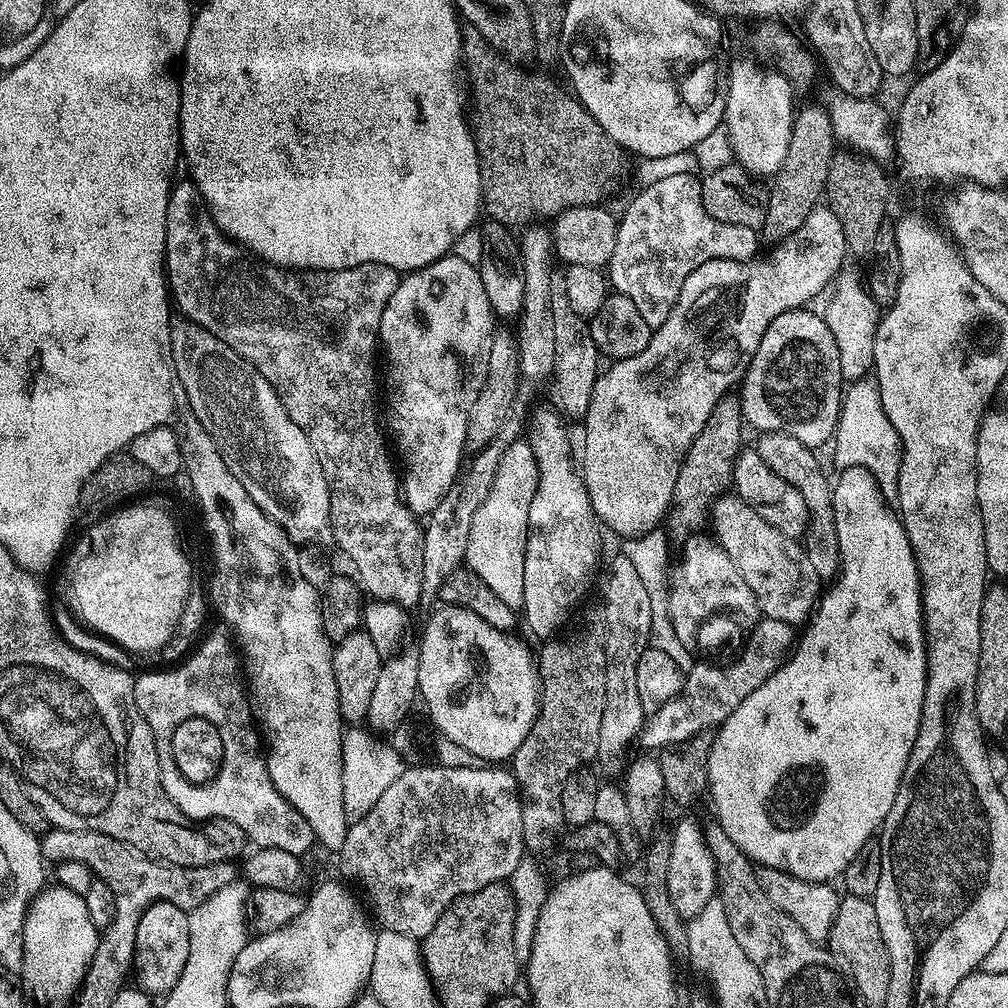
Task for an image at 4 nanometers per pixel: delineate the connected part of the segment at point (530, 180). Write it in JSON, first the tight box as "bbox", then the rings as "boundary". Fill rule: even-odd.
{"bbox":[463,30,629,226],"boundary":[[[472,30],[467,33],[464,39],[464,59],[463,67],[466,69],[466,78],[472,82],[472,92],[470,88],[470,96],[476,102],[476,120],[474,116],[474,135],[476,137],[476,152],[480,156],[480,195],[482,197],[482,208],[491,219],[497,220],[502,224],[509,226],[536,226],[541,222],[555,221],[557,216],[561,216],[566,210],[571,208],[593,207],[604,202],[607,196],[612,196],[624,184],[624,179],[628,176],[628,160],[629,153],[624,151],[624,147],[618,142],[614,142],[614,138],[610,138],[610,134],[606,134],[606,130],[602,130],[602,126],[598,126],[598,122],[594,122],[594,118],[585,110],[583,103],[577,100],[571,91],[559,88],[552,80],[547,80],[544,76],[526,76],[513,61],[505,60],[500,53],[495,52],[485,40],[480,37],[476,31]]]}

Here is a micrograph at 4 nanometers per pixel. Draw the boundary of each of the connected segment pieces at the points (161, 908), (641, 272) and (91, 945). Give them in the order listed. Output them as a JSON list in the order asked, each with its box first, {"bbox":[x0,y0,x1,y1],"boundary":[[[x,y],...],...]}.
[{"bbox":[134,902,190,997],"boundary":[[[170,902],[151,904],[142,914],[142,922],[138,922],[138,938],[136,939],[136,958],[134,976],[137,976],[139,987],[153,997],[163,997],[182,978],[182,970],[186,967],[186,958],[190,954],[190,922],[188,913]]]},{"bbox":[606,174,757,330],"boundary":[[[674,174],[671,178],[658,178],[657,180],[645,183],[643,185],[645,188],[629,202],[628,209],[624,212],[624,217],[622,215],[619,217],[616,226],[618,230],[618,242],[614,244],[614,254],[606,266],[606,275],[611,287],[619,295],[630,298],[630,302],[634,302],[634,306],[638,306],[638,311],[642,314],[642,319],[646,321],[646,326],[650,326],[654,330],[660,328],[662,322],[666,322],[666,318],[670,318],[670,310],[674,310],[674,302],[678,302],[678,294],[682,290],[682,282],[686,282],[686,278],[690,278],[690,274],[694,274],[694,270],[698,270],[698,266],[702,266],[711,260],[739,260],[741,262],[748,262],[753,259],[751,256],[756,252],[757,229],[750,226],[734,226],[730,222],[718,222],[714,218],[710,218],[710,214],[706,214],[706,206],[702,206],[700,181],[701,177],[696,174]]]},{"bbox":[22,886,100,1000],"boundary":[[[59,886],[45,887],[32,900],[28,909],[28,917],[24,920],[22,952],[24,948],[24,976],[40,991],[44,1000],[64,1000],[75,997],[84,983],[84,976],[92,966],[94,950],[100,941],[100,932],[90,922],[90,914],[86,910],[84,897],[77,892]]]}]

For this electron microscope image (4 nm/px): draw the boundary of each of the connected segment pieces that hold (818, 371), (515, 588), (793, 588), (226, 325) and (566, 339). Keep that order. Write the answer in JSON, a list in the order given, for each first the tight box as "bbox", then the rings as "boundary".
[{"bbox":[738,307,842,450],"boundary":[[[793,307],[778,314],[768,324],[768,329],[760,336],[748,361],[748,367],[742,377],[744,389],[738,392],[745,421],[752,424],[761,433],[785,432],[806,447],[816,450],[819,444],[827,445],[836,435],[836,423],[840,420],[842,403],[842,377],[838,362],[838,344],[830,326],[826,326],[823,315],[803,312]]]},{"bbox":[464,438,538,609],"boundary":[[[517,438],[502,456],[498,474],[491,486],[491,492],[474,514],[474,526],[470,528],[470,542],[466,546],[464,564],[467,571],[492,590],[506,606],[523,609],[522,566],[526,566],[526,538],[530,502],[538,490],[538,466],[532,445],[527,439]]]},{"bbox":[710,494,822,625],"boundary":[[[735,494],[716,496],[710,504],[711,516],[714,539],[726,550],[730,562],[738,566],[738,574],[742,574],[754,594],[757,609],[769,620],[803,625],[811,617],[822,592],[822,577],[810,566],[803,543],[770,526],[766,518],[761,518]]]},{"bbox":[164,178,424,609],"boundary":[[[184,178],[181,184],[180,181],[173,183],[170,202],[166,206],[164,267],[168,291],[178,312],[178,307],[180,307],[180,312],[184,315],[181,317],[185,321],[203,328],[214,338],[221,340],[226,346],[230,346],[230,350],[237,352],[246,362],[255,366],[256,372],[262,374],[262,378],[266,378],[266,382],[270,382],[270,386],[278,394],[282,406],[286,406],[290,418],[294,418],[294,422],[298,422],[298,426],[306,434],[318,462],[322,462],[322,470],[328,479],[334,544],[337,544],[352,559],[352,564],[356,567],[357,572],[355,575],[358,577],[363,591],[370,592],[368,594],[371,597],[380,600],[395,600],[403,608],[415,609],[415,604],[424,596],[424,559],[422,558],[424,530],[421,521],[413,516],[402,499],[402,484],[398,479],[397,469],[396,472],[392,469],[393,457],[390,455],[385,433],[382,428],[382,433],[380,433],[380,428],[376,425],[376,416],[378,420],[378,368],[376,372],[376,360],[378,364],[378,337],[382,322],[382,310],[386,310],[386,302],[390,302],[390,294],[394,294],[394,290],[398,290],[402,279],[401,273],[397,272],[395,268],[381,264],[363,264],[346,270],[314,270],[313,268],[279,268],[276,264],[261,260],[259,256],[253,256],[247,248],[243,248],[241,244],[237,244],[236,241],[229,238],[217,226],[198,186],[188,178]]]},{"bbox":[550,298,602,418],"boundary":[[[564,298],[557,299],[553,303],[552,313],[554,314],[554,370],[552,371],[550,387],[556,391],[556,400],[560,403],[558,405],[559,411],[565,417],[582,418],[590,406],[590,394],[594,394],[596,377],[602,371],[602,357],[600,351],[596,349],[589,321],[584,320],[578,314],[574,314],[574,310],[570,310],[570,306]]]}]

